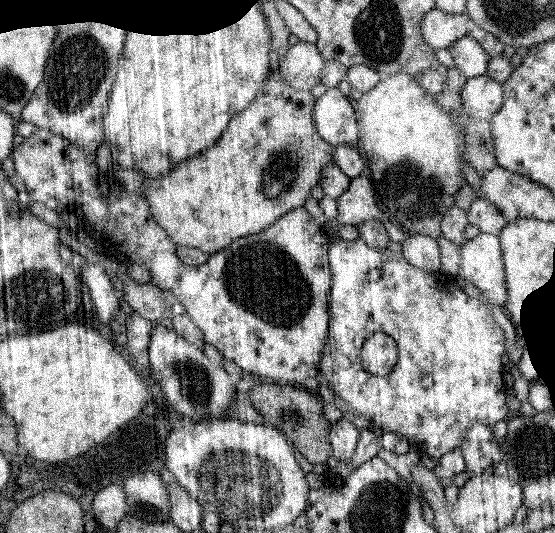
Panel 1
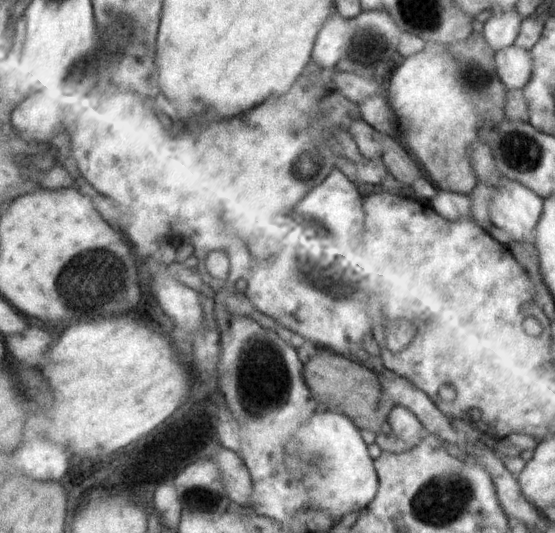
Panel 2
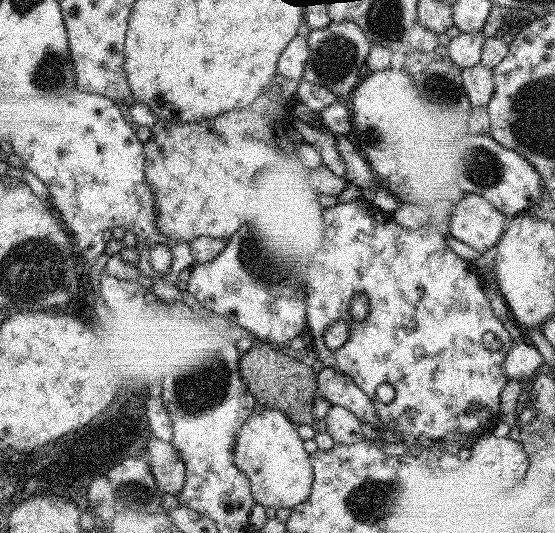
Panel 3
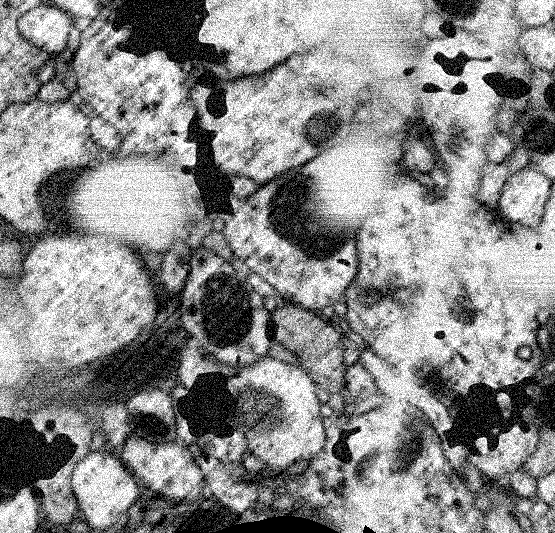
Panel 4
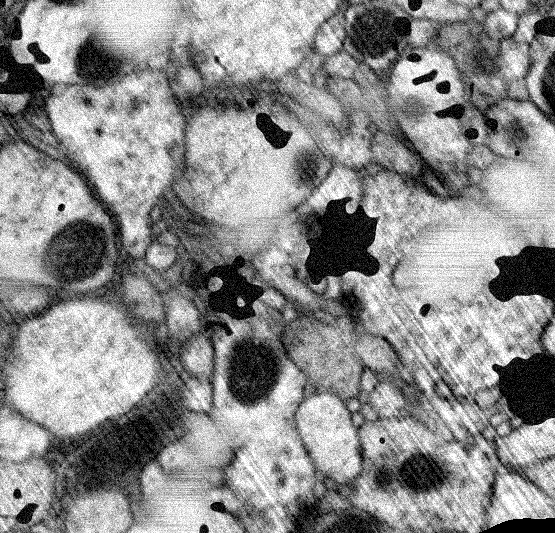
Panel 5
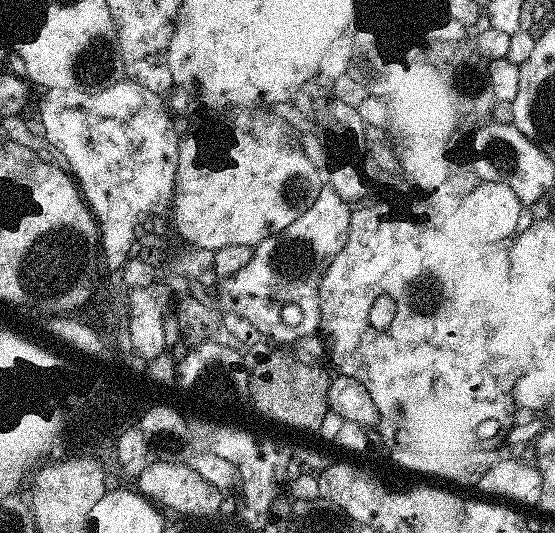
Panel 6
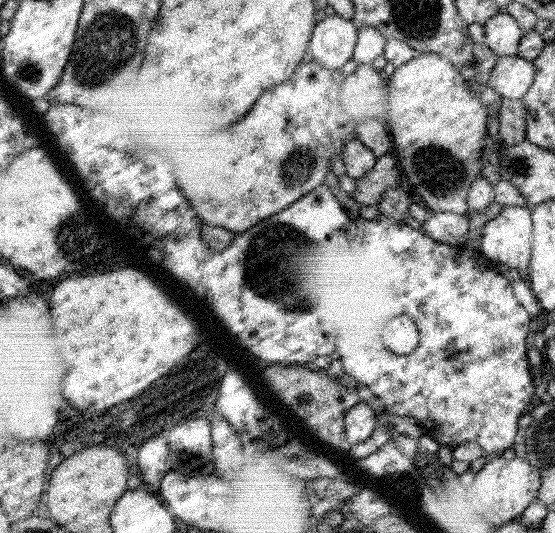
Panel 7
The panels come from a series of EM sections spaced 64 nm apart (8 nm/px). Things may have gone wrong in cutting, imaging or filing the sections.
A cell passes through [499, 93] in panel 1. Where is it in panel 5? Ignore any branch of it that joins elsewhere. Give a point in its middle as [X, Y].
[513, 59]

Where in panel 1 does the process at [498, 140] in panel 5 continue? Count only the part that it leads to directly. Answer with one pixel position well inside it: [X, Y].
[516, 197]

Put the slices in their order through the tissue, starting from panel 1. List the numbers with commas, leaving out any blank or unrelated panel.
1, 7, 4, 2, 3, 6, 5

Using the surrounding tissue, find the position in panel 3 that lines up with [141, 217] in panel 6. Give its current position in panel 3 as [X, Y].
[113, 223]

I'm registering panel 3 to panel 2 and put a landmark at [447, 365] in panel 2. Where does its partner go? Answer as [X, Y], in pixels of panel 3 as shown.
[385, 366]

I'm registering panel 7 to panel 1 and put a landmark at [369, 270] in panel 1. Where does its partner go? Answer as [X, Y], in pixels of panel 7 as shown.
[393, 252]

